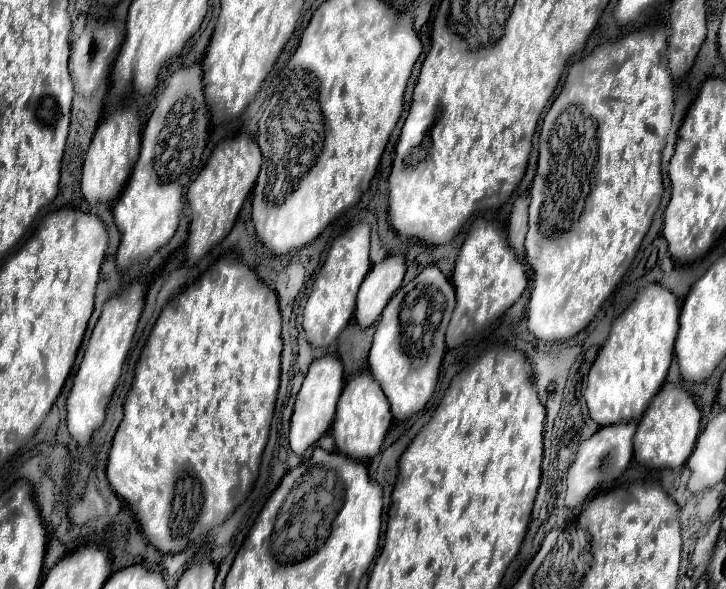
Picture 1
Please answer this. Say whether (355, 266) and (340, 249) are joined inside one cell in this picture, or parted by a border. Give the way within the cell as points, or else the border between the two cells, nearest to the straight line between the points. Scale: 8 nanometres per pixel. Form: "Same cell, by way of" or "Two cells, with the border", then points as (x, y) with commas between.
Same cell, by way of (355, 251), (340, 241)

